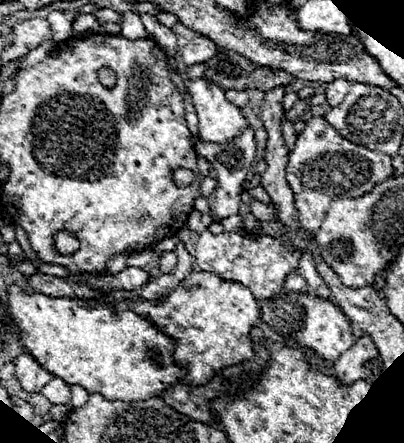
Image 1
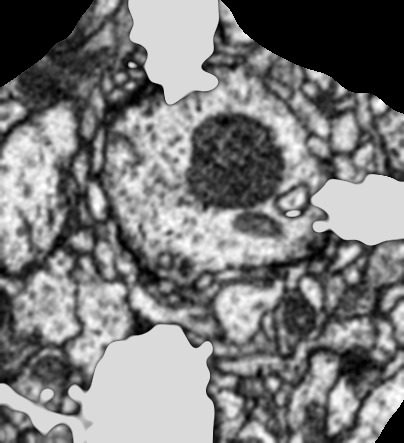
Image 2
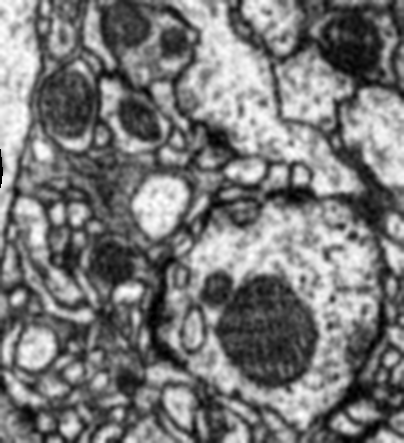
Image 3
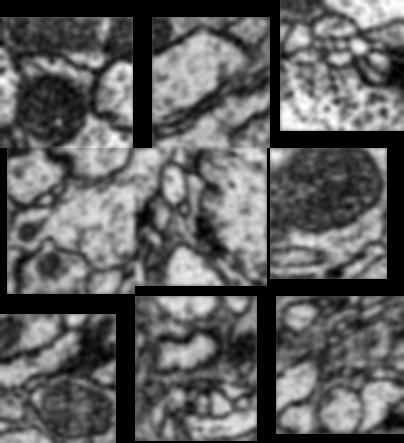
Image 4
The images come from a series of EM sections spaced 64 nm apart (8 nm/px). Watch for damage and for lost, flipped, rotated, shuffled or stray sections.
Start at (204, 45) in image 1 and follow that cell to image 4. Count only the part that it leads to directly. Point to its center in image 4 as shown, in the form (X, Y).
(299, 315)

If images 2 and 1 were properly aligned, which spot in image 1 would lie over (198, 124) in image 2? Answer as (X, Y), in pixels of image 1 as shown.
(38, 174)

